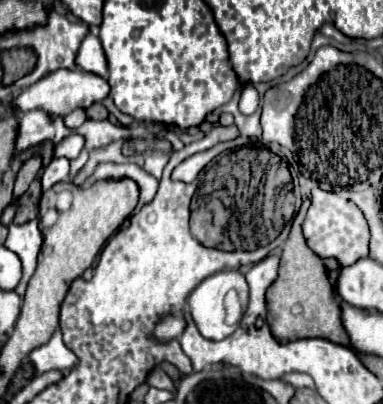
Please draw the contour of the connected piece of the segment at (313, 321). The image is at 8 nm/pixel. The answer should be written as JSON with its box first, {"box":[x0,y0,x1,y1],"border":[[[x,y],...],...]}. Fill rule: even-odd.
{"box":[266,200,350,346],"border":[[[308,200],[302,202],[298,214],[294,216],[290,236],[282,250],[278,278],[266,292],[268,324],[278,342],[298,340],[298,338],[326,338],[330,342],[350,346],[350,338],[348,332],[344,330],[342,316],[340,316],[342,314],[340,302],[334,294],[338,278],[328,278],[326,260],[320,258],[314,250],[310,250],[302,234],[302,222],[308,206],[310,206]]]}

